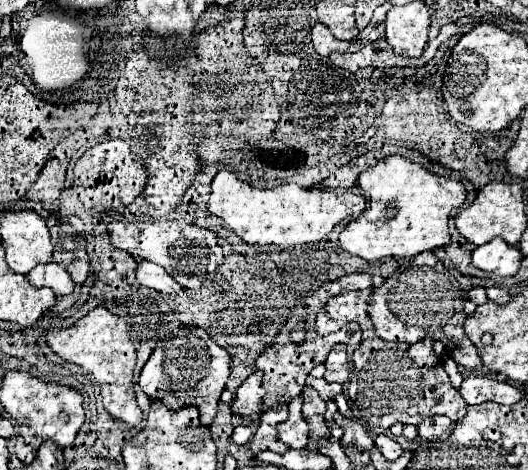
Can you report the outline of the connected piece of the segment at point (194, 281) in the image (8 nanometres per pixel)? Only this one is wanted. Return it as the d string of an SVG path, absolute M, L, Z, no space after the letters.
M101 213L111 245L127 251L133 257L151 261L161 265L169 275L179 273L179 279L189 279L189 287L197 287L203 283L207 275L211 275L219 263L223 263L223 251L217 243L217 235L209 229L203 229L193 223L179 223L179 221L165 221L165 223L121 223L107 213Z

